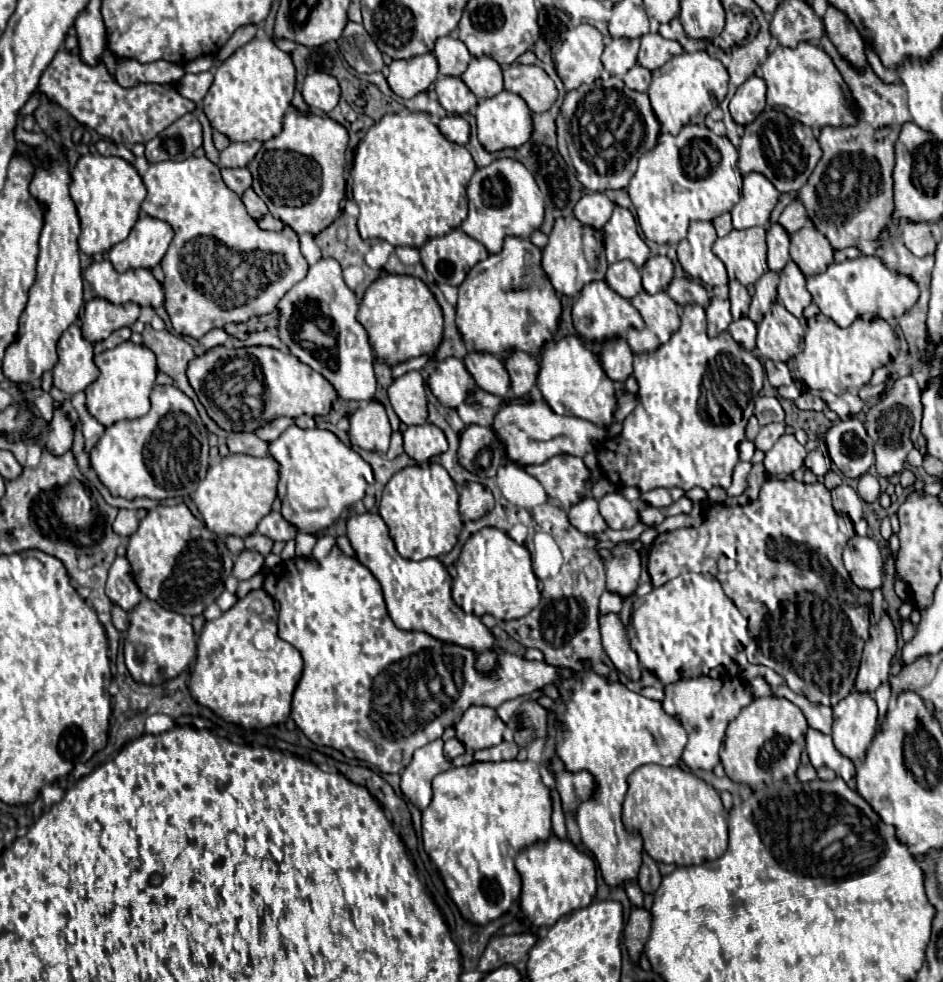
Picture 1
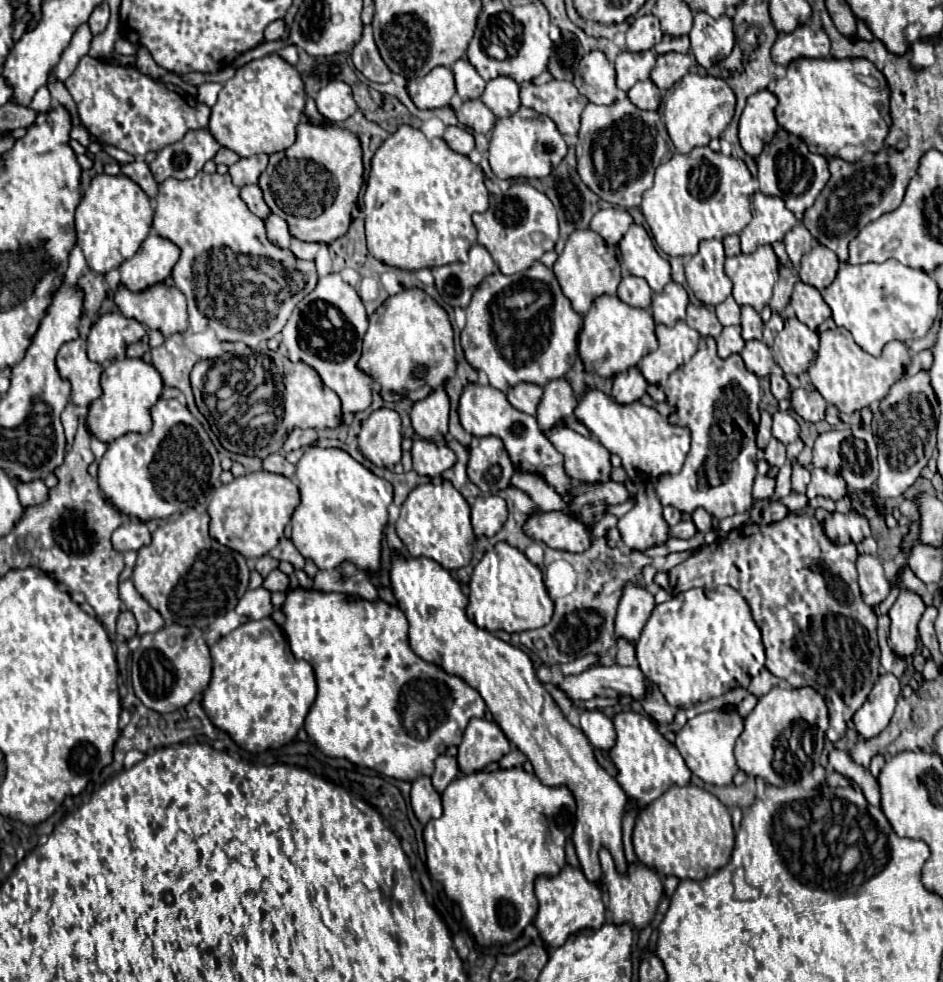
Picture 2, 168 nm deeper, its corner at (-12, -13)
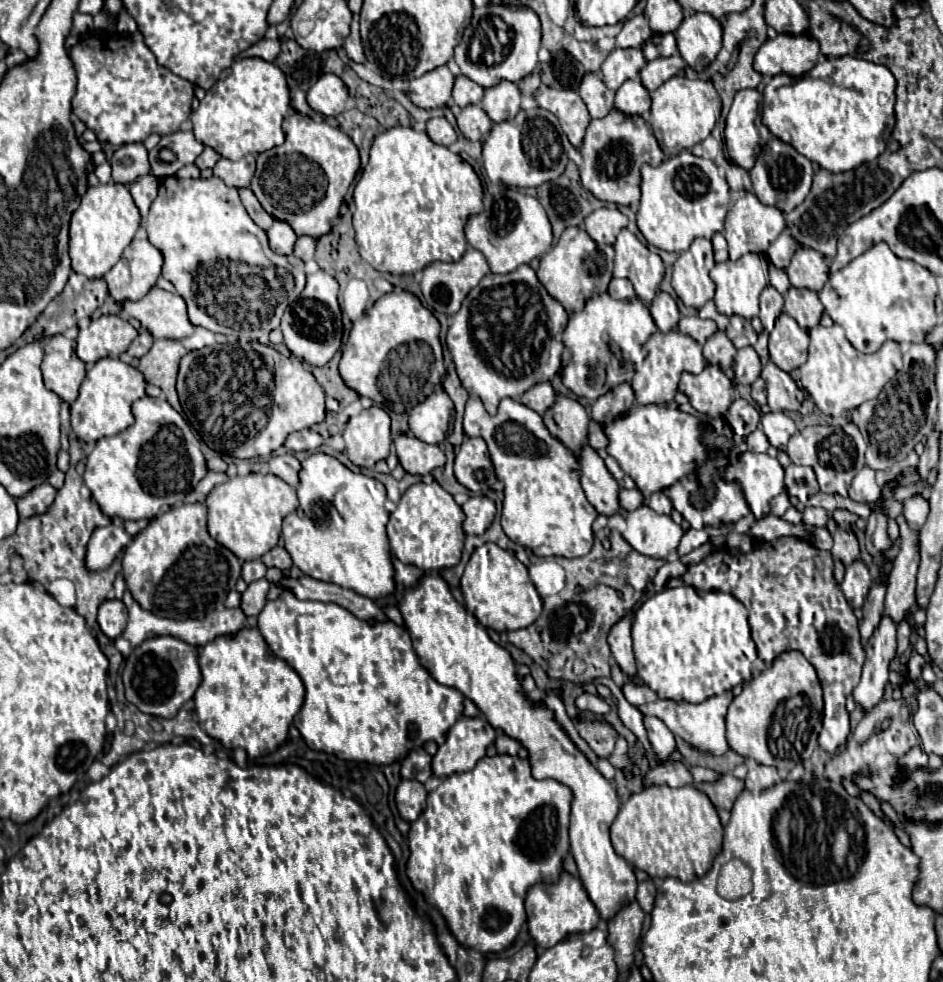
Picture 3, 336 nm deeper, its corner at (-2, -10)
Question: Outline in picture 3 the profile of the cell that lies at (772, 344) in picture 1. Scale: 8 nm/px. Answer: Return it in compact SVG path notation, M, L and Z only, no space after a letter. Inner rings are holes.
M785 312L777 318L773 332L769 334L771 360L785 372L799 368L807 360L809 334Z

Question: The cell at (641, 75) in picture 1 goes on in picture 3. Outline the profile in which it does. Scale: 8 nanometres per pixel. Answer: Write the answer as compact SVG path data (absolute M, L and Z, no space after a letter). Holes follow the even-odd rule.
M627 80L615 96L615 108L627 116L645 114L651 108L651 98L639 80Z

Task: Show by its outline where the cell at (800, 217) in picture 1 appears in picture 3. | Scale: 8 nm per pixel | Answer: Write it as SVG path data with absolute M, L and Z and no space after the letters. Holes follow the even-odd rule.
M783 230L781 236L769 246L767 250L767 260L777 268L777 270L785 270L795 254L795 250L799 248L799 244L793 240L793 236L789 234L789 230Z

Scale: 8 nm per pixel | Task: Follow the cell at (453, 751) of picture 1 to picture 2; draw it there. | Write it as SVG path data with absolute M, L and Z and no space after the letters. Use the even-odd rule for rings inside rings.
M441 755L437 757L435 761L435 773L431 775L431 781L435 785L435 789L439 793L445 791L445 787L459 777L459 765L457 765L457 757L451 757L451 755Z

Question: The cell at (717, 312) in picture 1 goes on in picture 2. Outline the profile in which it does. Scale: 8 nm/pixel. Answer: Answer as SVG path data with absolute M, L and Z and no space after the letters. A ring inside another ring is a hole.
M731 325L731 327L723 327L721 335L717 337L717 351L719 357L729 357L733 353L741 353L745 341L741 337L741 325Z

